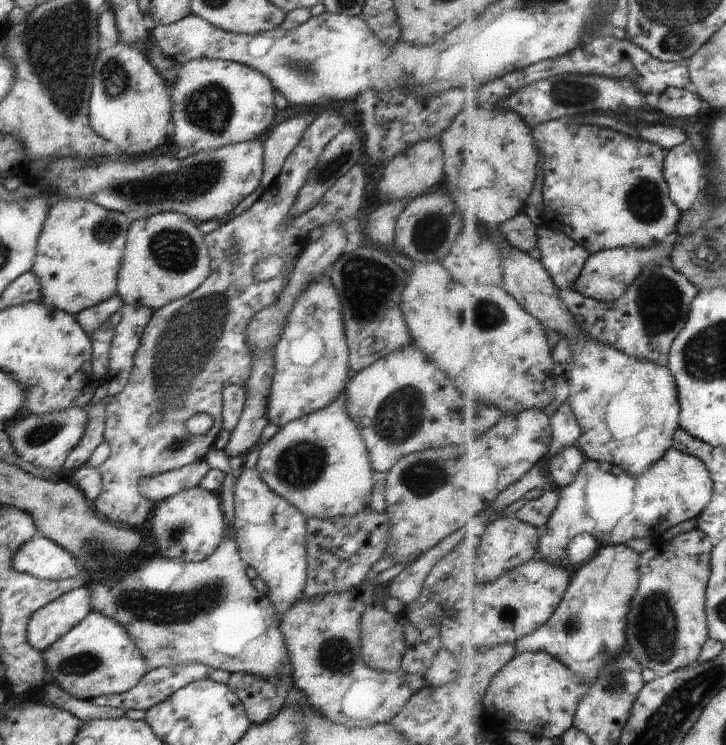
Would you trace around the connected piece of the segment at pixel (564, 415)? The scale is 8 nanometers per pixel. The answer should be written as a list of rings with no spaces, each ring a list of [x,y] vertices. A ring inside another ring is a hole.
[[[565,408],[558,410],[553,416],[554,453],[559,453],[566,447],[578,444],[584,434],[583,424],[580,424],[576,411]]]

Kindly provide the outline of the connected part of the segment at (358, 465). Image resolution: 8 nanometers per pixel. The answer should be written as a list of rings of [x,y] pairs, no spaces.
[[[345,392],[325,409],[280,427],[266,445],[259,447],[259,461],[255,470],[274,494],[293,504],[307,519],[322,520],[354,516],[366,509],[376,476],[357,422],[347,415]]]

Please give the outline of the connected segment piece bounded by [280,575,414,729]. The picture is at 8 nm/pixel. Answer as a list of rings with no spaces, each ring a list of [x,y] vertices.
[[[370,575],[357,587],[340,594],[324,595],[314,599],[301,598],[283,614],[280,623],[280,630],[289,653],[289,662],[293,666],[291,675],[295,690],[303,695],[302,700],[306,700],[313,711],[350,729],[365,729],[375,724],[390,723],[399,712],[402,712],[414,694],[409,684],[402,678],[402,672],[393,673],[370,668],[362,658],[361,612],[372,605],[374,590],[378,586],[371,584],[372,579],[373,576]]]

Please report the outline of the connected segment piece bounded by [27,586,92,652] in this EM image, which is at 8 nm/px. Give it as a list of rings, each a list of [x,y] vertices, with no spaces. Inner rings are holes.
[[[86,586],[71,590],[39,608],[27,624],[27,642],[41,652],[64,636],[92,611]]]

